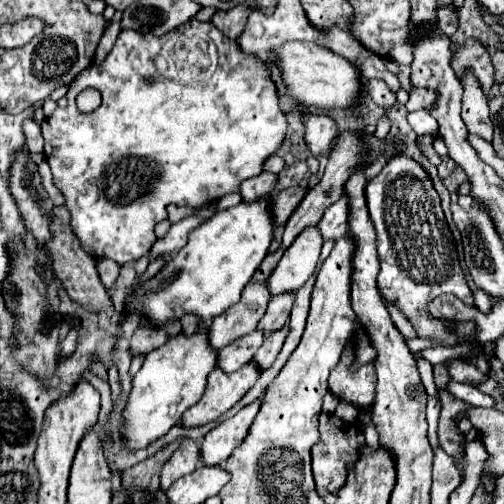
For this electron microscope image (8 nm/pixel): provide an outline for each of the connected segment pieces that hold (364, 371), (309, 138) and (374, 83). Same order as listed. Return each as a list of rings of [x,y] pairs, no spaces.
[[[349,342],[341,354],[341,362],[331,370],[329,376],[329,390],[345,402],[355,404],[357,408],[367,408],[373,404],[375,398],[375,384],[377,374],[373,364],[365,364],[359,370],[351,370],[353,360],[353,344]]]
[[[305,116],[305,142],[309,146],[309,150],[319,156],[319,154],[327,154],[331,144],[335,142],[335,134],[337,134],[337,124],[327,118],[327,116]]]
[[[369,80],[367,92],[369,92],[369,96],[375,100],[375,104],[377,104],[377,106],[391,108],[391,106],[397,102],[395,94],[389,90],[389,86],[387,86],[383,80]]]

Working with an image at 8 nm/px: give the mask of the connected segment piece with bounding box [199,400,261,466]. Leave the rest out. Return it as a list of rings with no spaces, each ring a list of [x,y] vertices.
[[[255,400],[253,404],[239,410],[235,416],[217,424],[201,442],[201,460],[205,466],[221,466],[231,456],[231,452],[241,444],[247,436],[255,414],[259,412],[261,402]]]

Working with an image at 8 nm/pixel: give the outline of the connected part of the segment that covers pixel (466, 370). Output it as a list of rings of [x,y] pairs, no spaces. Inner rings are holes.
[[[452,359],[446,362],[448,371],[453,380],[465,384],[482,383],[489,378],[488,374],[477,371],[471,363],[462,359]]]

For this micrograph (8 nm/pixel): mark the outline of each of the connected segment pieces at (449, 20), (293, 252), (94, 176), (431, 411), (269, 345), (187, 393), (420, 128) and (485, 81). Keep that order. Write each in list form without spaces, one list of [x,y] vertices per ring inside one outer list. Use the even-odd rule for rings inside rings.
[[[439,6],[437,16],[439,16],[439,24],[437,24],[439,30],[451,38],[459,26],[459,14],[451,6]]]
[[[315,226],[305,228],[295,242],[287,248],[283,258],[279,260],[277,268],[271,272],[271,276],[265,280],[271,296],[285,294],[285,292],[297,292],[315,272],[319,252],[321,252],[321,234]]]
[[[189,20],[187,24],[167,32],[163,36],[143,34],[143,32],[135,32],[135,30],[123,30],[119,34],[113,50],[107,54],[107,58],[101,64],[91,64],[85,72],[81,72],[77,76],[75,84],[67,92],[67,102],[69,104],[63,110],[55,110],[51,114],[51,118],[47,118],[47,122],[41,120],[41,124],[39,124],[43,140],[45,140],[45,146],[43,146],[45,158],[53,172],[55,186],[65,196],[65,206],[71,212],[71,226],[81,242],[81,248],[95,260],[111,258],[117,264],[135,262],[137,258],[147,256],[149,248],[155,242],[155,232],[153,232],[155,224],[167,218],[167,204],[201,208],[205,204],[217,202],[221,196],[225,196],[229,192],[237,192],[239,184],[243,180],[261,174],[261,166],[263,166],[265,158],[275,154],[275,150],[281,146],[281,142],[285,138],[285,130],[287,130],[287,120],[285,120],[283,110],[279,108],[279,98],[277,98],[275,84],[269,76],[269,68],[265,68],[265,64],[259,58],[243,54],[241,48],[235,44],[235,40],[229,40],[227,36],[223,36],[213,24],[199,22],[199,20]],[[85,88],[97,88],[101,92],[103,100],[101,100],[101,106],[97,108],[99,118],[97,118],[95,110],[85,114],[85,112],[79,112],[79,108],[75,104],[75,96]]]
[[[429,396],[427,398],[427,422],[429,422],[429,440],[433,446],[439,446],[437,442],[437,420],[439,420],[439,402]]]
[[[289,326],[281,328],[279,332],[273,332],[273,334],[269,334],[269,336],[265,338],[265,342],[263,342],[261,348],[255,352],[255,358],[253,358],[253,364],[255,364],[259,370],[265,370],[265,368],[269,368],[269,366],[275,362],[281,346],[283,346],[283,342],[285,342],[287,332],[289,332]]]
[[[199,324],[199,330],[191,338],[179,334],[145,356],[141,370],[133,376],[131,394],[121,414],[119,434],[125,450],[135,452],[153,444],[179,424],[183,412],[197,404],[203,396],[207,376],[217,366],[217,352],[209,348],[205,328],[207,324]]]
[[[417,110],[417,112],[411,112],[407,116],[409,124],[413,126],[413,130],[417,132],[417,136],[431,136],[431,134],[437,134],[437,120],[429,116],[427,110]]]
[[[469,38],[461,48],[457,48],[457,54],[451,58],[455,74],[463,74],[467,68],[475,72],[475,76],[481,82],[483,92],[487,94],[493,86],[493,66],[489,52],[473,38]]]

